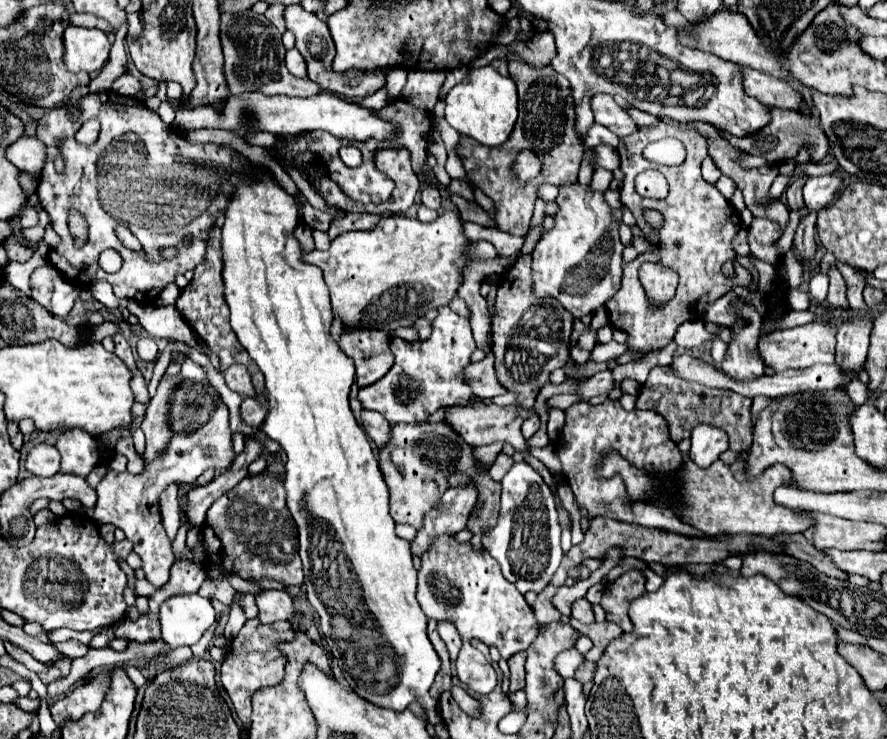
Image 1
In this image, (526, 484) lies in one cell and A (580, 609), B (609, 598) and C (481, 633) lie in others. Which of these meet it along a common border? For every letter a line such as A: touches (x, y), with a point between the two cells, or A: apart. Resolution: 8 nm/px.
A: apart
B: apart
C: touches (501, 571)

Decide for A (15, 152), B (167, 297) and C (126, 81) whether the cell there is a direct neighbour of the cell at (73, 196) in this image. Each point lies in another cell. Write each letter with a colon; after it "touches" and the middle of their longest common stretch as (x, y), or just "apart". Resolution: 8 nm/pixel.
A: touches (40, 140)
B: touches (162, 290)
C: touches (122, 95)

